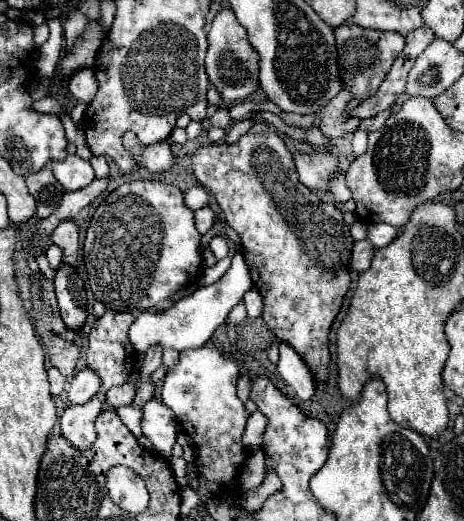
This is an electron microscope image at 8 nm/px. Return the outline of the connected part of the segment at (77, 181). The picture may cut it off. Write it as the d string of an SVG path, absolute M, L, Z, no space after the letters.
M68 155L64 161L54 161L52 173L66 191L84 189L94 181L92 165L78 155Z

